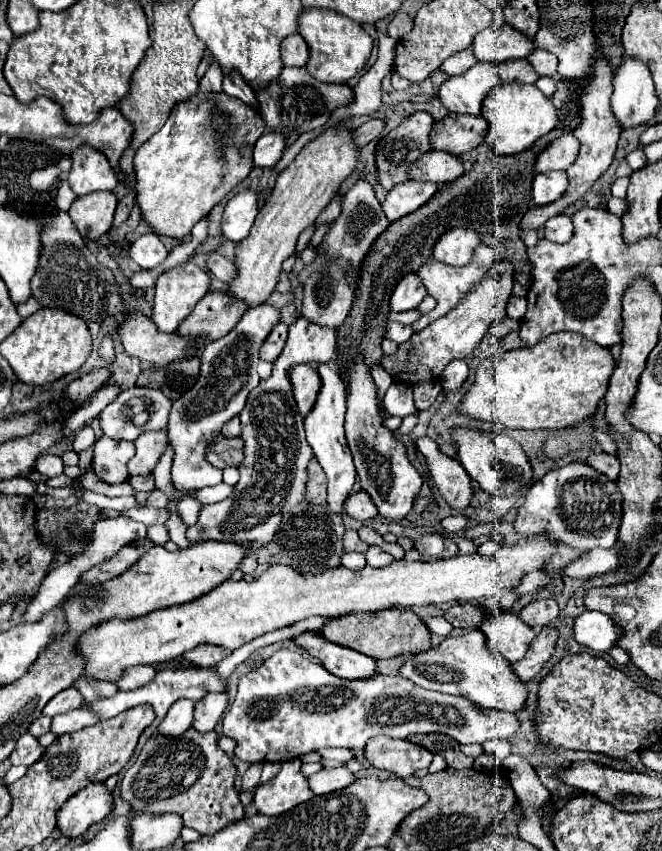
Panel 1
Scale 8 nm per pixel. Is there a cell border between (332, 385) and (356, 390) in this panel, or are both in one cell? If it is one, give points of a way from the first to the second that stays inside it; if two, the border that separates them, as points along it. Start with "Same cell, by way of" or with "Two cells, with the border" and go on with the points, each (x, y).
Two cells, with the border (342, 373), (342, 377), (346, 382), (344, 432), (356, 470)

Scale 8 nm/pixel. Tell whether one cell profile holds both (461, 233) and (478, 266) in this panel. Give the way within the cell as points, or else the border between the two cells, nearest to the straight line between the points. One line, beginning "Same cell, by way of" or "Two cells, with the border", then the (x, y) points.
Two cells, with the border (432, 260), (453, 267), (462, 267), (467, 265), (467, 263), (471, 261), (471, 257), (473, 257), (475, 247), (478, 247), (481, 243), (483, 243)

